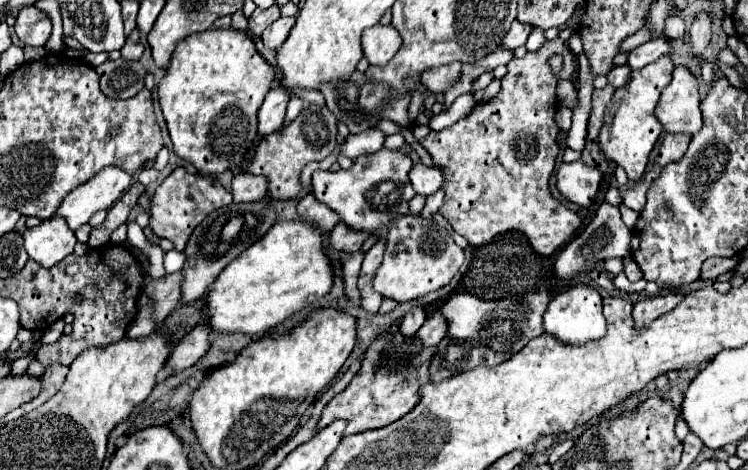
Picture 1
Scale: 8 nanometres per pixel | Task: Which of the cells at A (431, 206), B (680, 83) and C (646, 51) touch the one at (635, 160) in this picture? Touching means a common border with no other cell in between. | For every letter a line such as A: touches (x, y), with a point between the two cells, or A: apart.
A: apart
B: touches (659, 99)
C: touches (650, 62)

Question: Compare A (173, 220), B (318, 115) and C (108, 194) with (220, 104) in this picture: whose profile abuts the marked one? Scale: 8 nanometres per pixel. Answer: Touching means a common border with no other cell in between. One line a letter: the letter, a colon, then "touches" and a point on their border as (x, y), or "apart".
A: touches (207, 174)
B: touches (251, 152)
C: apart

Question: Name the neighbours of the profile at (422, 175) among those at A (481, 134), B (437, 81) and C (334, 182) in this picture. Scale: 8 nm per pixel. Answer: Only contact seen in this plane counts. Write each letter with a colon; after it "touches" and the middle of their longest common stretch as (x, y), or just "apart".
A: touches (443, 176)
B: apart
C: touches (409, 173)

